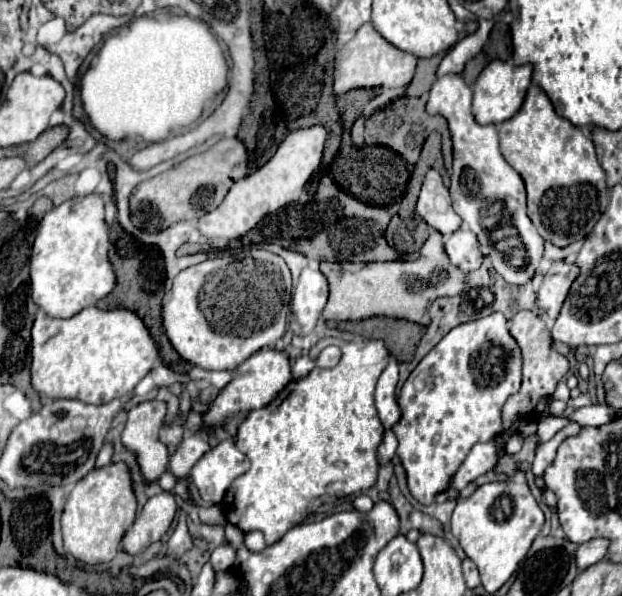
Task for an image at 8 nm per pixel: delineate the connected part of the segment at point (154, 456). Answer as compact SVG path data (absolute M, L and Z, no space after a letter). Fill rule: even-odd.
M144 401L128 411L128 421L122 431L122 445L136 453L146 485L152 485L168 465L168 449L158 437L164 425L164 415L166 403Z

